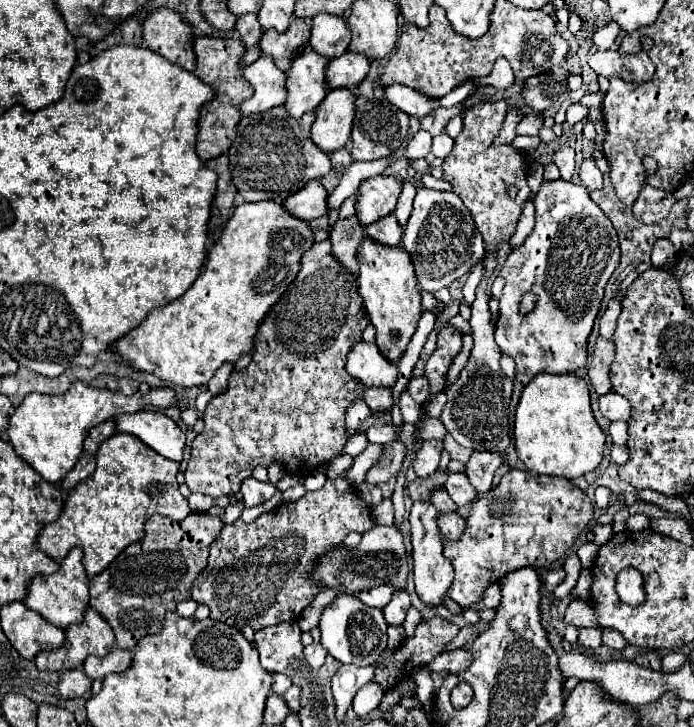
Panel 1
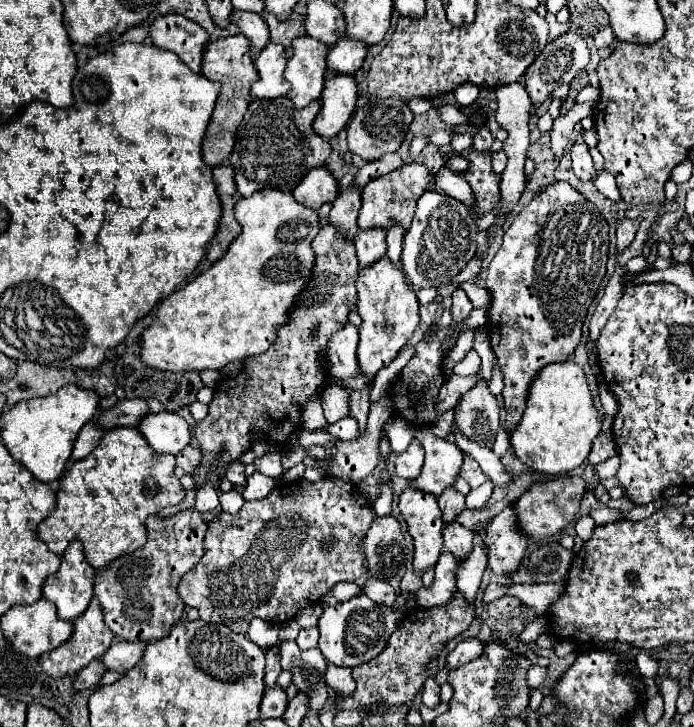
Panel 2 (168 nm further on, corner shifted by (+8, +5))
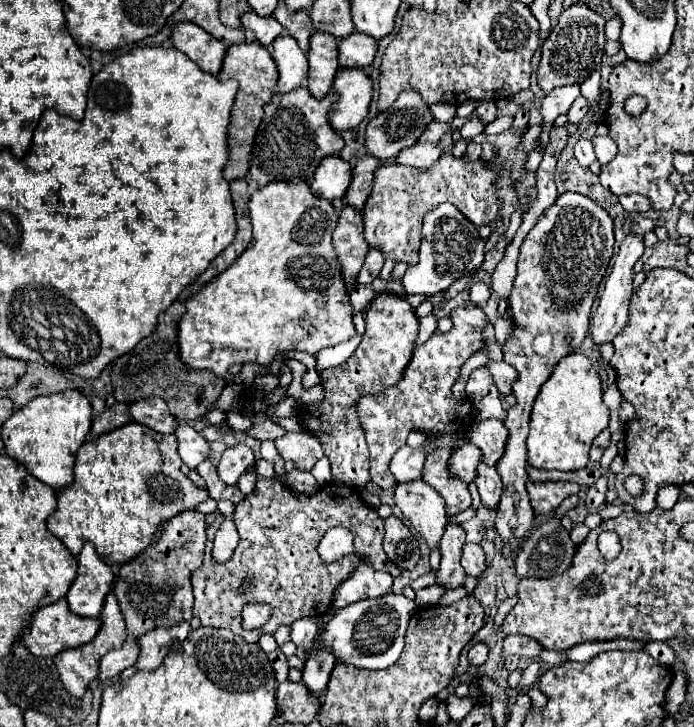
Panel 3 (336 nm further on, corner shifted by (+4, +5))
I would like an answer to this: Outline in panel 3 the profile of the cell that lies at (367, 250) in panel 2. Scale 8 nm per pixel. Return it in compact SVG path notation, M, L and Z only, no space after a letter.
M370 249L368 255L366 255L366 261L362 265L362 271L358 273L358 283L360 285L368 285L372 283L378 275L380 275L380 269L384 265L384 253L380 249Z

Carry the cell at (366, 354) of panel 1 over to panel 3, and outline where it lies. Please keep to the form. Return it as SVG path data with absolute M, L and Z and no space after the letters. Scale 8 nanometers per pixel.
M274 181L268 187L254 191L248 207L254 225L254 241L224 273L214 277L196 297L186 301L186 313L178 325L182 361L194 369L210 369L228 381L232 363L260 363L268 367L286 351L306 351L316 355L320 349L334 347L354 335L352 305L332 245L332 233L338 221L332 203L310 193L306 181Z

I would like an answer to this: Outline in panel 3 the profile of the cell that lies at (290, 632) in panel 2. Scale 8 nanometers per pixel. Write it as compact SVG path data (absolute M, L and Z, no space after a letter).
M274 651L274 653L268 655L268 659L272 661L272 667L274 667L274 671L276 671L276 681L278 681L278 683L286 681L286 679L288 679L288 669L290 669L290 665L288 665L287 657L284 657L284 653L282 653L282 651Z

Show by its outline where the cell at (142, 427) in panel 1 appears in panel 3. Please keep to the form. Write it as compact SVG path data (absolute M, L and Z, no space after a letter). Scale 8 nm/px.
M178 423L176 429L176 439L178 439L178 453L182 457L182 461L190 467L196 469L202 461L208 459L210 455L210 445L208 441L196 433L192 427L188 427L186 423Z

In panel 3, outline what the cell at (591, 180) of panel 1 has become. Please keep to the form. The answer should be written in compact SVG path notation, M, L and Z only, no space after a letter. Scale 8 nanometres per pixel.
M578 139L574 145L574 155L580 161L582 167L588 167L592 161L596 161L594 157L594 149L592 149L592 141L588 139Z

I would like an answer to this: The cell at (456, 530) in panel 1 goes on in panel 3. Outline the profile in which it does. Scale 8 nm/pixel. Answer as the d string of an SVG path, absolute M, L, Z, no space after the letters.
M466 543L462 551L462 567L466 569L466 575L472 575L480 579L486 571L486 557L480 545L476 543Z

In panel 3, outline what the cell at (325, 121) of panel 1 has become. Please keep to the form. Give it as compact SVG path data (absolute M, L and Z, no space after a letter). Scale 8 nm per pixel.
M340 69L334 79L338 101L330 109L330 125L336 131L358 127L366 117L372 101L372 79L364 69Z

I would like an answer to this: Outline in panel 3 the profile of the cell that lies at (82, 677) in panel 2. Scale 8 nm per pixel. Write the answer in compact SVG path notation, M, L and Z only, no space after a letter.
M126 639L120 649L108 651L100 661L100 681L108 681L112 677L118 677L126 667L136 663L136 657L140 655L140 647L136 645L136 639Z

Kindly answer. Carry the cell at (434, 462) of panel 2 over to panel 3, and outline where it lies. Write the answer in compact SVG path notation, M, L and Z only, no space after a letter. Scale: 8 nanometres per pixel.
M466 443L462 447L456 447L450 459L452 461L448 465L452 469L450 471L452 475L456 475L458 479L462 479L466 483L472 483L476 479L476 469L482 461L482 453L474 443Z

